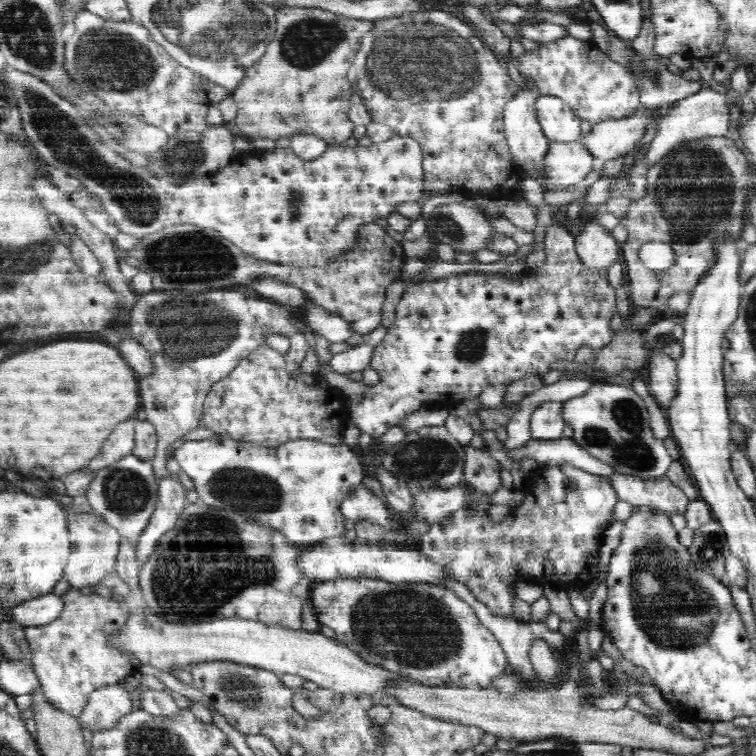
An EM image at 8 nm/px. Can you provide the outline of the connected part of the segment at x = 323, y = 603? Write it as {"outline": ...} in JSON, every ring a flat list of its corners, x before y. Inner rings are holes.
{"outline":[[336,578,330,582,317,583,311,590,310,601,314,605,314,614,317,615,317,620,320,626,328,626,334,630,335,639,342,644,347,645,350,650,353,650,362,660,372,664,384,667,390,672,398,673,410,677,412,680,428,685,428,686,445,686,452,685,458,687,476,686,486,688,495,676,500,676,508,671,508,662,497,638,481,623,477,617,475,610,467,604,462,598,458,597,454,591,432,583,420,582,399,582,391,583,385,580,373,578]]}

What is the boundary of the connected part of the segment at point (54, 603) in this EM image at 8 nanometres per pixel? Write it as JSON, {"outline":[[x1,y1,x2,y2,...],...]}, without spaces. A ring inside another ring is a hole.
{"outline":[[52,592,27,600,8,610,8,619,24,627,40,626,56,620,63,611,63,602,60,595]]}

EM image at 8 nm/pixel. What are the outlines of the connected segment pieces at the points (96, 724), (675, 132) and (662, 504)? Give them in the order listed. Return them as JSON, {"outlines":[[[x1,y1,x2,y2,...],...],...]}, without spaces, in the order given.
{"outlines":[[[119,684,104,686,90,693,82,713,77,717,84,730,108,730,125,714,133,712,130,693]],[[711,88,708,90,701,89,696,94,673,103,661,118,657,133,650,142,644,160,642,160,643,163,634,165,632,169,642,173,646,172,654,164,658,164,664,156,668,156,674,148,678,148,682,142,698,140,698,138,704,138,704,136,728,136,728,128,730,128,728,106,730,104,734,105,728,93,719,94]],[[614,474,609,478,618,501,631,504,634,508,649,507,658,512,684,514,691,502,684,492,676,487,667,476,644,480,638,476]]]}

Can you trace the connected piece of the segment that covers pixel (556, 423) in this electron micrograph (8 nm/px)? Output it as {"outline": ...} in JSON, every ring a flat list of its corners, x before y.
{"outline":[[548,401,544,407,531,413,532,439,550,441,563,438,566,423,562,419,562,403]]}

